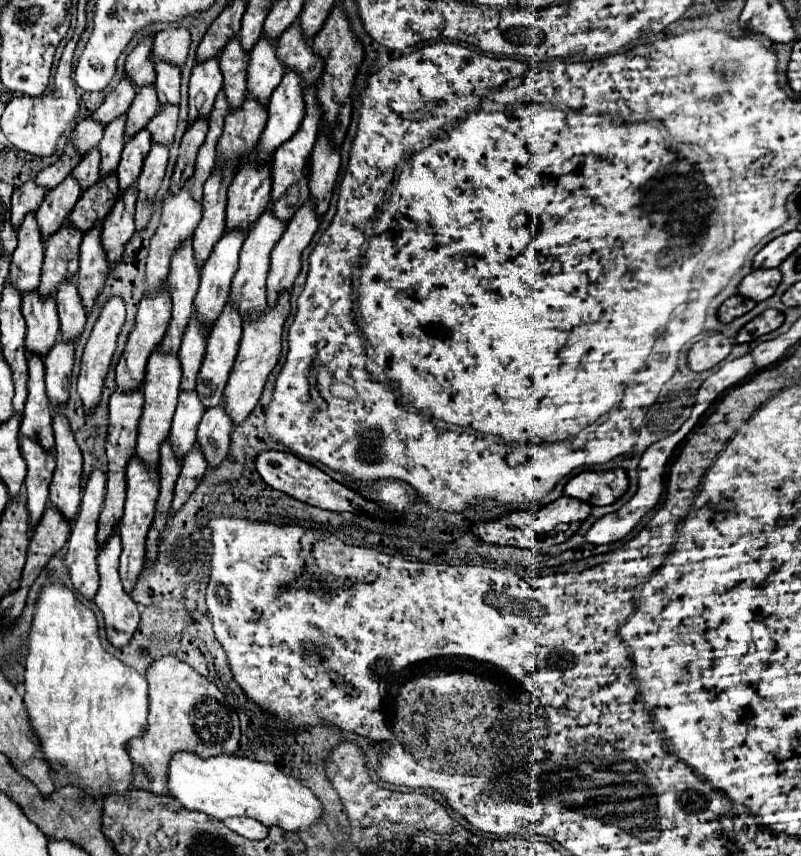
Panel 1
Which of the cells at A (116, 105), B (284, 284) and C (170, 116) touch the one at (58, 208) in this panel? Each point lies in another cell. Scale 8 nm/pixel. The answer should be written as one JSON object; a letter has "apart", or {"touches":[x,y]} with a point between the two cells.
{"A":"apart","B":"apart","C":"apart"}

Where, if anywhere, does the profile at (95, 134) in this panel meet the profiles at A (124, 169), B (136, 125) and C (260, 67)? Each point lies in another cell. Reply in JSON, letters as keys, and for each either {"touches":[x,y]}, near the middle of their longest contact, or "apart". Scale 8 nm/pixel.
{"A":"apart","B":"apart","C":"apart"}

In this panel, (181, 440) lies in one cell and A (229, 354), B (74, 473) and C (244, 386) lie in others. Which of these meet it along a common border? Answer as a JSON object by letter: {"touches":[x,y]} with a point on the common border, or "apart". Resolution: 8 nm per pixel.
{"A":{"touches":[200,400]},"B":"apart","C":"apart"}

